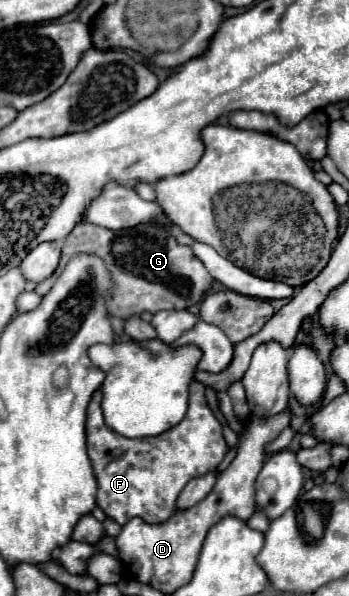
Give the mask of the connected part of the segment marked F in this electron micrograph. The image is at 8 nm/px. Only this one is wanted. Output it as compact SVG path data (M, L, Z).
M198 381L190 385L186 417L176 427L156 437L128 439L118 435L104 423L104 417L98 409L100 401L102 391L98 389L88 405L86 421L88 455L98 479L96 505L120 525L126 525L134 517L140 517L146 523L164 523L174 513L176 497L184 485L194 477L216 471L228 451L222 435L222 423L208 407L204 385Z

